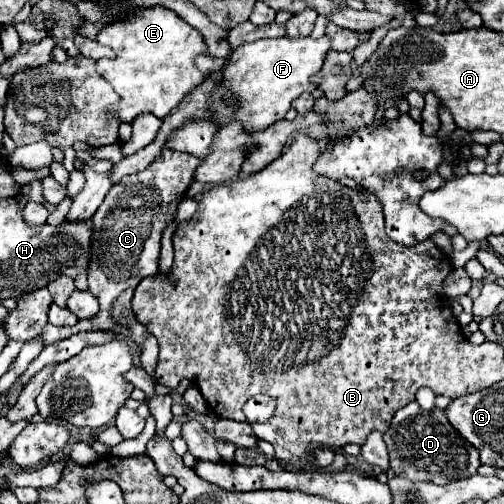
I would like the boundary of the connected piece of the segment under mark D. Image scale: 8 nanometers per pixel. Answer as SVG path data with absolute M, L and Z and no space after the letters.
M416 401L402 407L384 435L390 453L390 469L410 481L430 481L434 485L446 485L462 477L470 477L482 465L478 451L464 441L458 431L450 425L444 409L424 411Z

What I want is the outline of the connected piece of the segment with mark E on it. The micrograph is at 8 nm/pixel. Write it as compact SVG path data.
M166 7L138 9L132 19L114 21L98 33L98 43L116 51L116 59L96 61L96 69L120 95L120 103L114 107L112 115L122 121L130 123L142 113L164 119L206 79L206 73L194 63L198 55L210 55L202 33Z

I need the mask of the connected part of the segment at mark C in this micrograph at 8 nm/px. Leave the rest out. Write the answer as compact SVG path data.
M166 149L154 165L144 169L142 173L134 173L128 177L122 177L120 183L110 189L104 203L94 213L94 237L92 237L92 257L88 265L88 291L98 297L100 311L90 321L80 321L74 327L56 327L46 325L38 337L42 337L44 345L54 345L62 339L68 339L70 335L76 335L80 331L90 329L114 329L118 335L124 335L132 341L136 341L142 347L142 367L154 375L154 367L158 361L158 341L148 329L138 323L132 311L132 295L136 285L144 277L154 277L158 273L158 259L160 259L160 235L166 229L166 225L174 219L174 211L178 207L178 201L184 199L186 189L190 187L196 167L202 163L202 159Z

